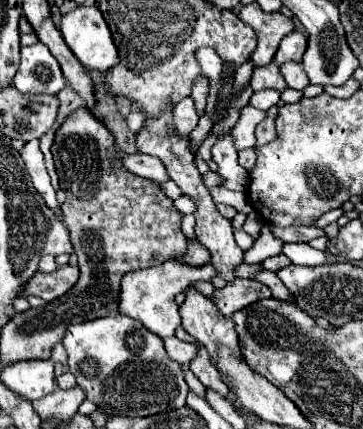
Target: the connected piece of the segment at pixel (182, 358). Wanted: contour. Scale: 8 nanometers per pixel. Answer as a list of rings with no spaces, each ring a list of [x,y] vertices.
[[[171,336],[171,338],[163,338],[165,342],[165,350],[167,354],[177,360],[181,366],[189,368],[189,362],[195,358],[197,354],[197,346],[195,344],[187,344],[187,342],[181,342],[177,336]]]

